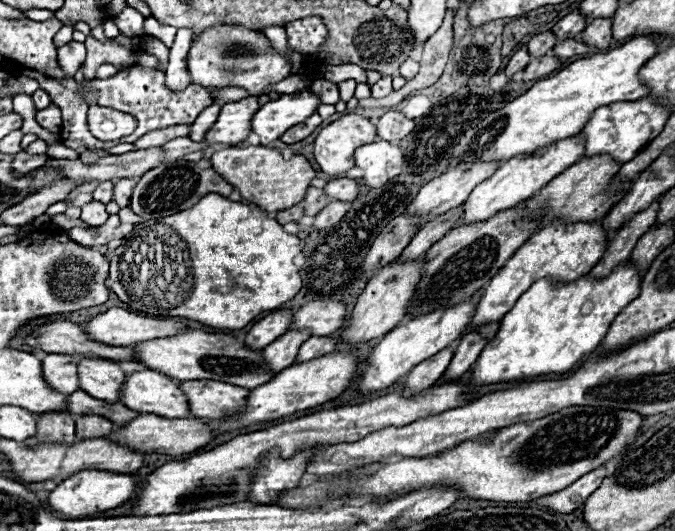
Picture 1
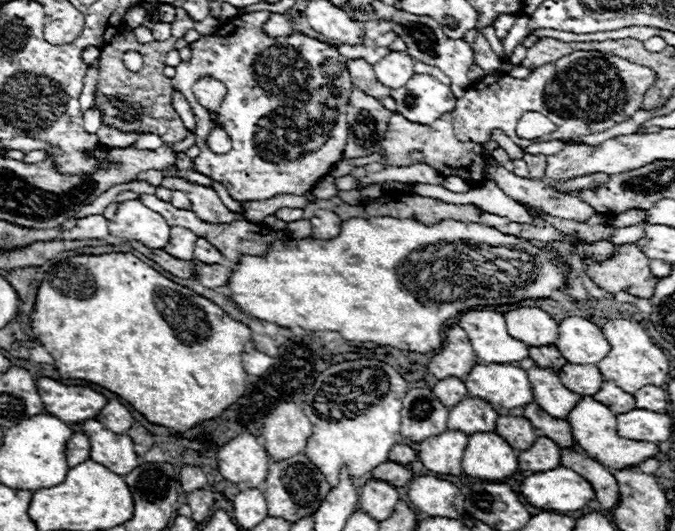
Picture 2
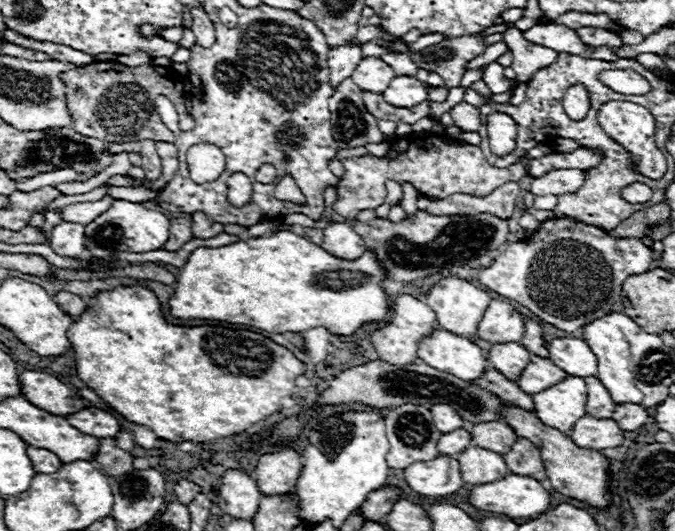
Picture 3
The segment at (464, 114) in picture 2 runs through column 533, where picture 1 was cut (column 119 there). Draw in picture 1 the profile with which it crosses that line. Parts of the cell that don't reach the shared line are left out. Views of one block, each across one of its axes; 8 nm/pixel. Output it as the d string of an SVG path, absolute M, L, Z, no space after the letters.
M126 66L122 70L118 70L116 76L108 78L108 80L90 80L90 82L82 82L84 86L96 88L98 90L98 106L106 106L112 110L120 110L126 114L132 114L138 120L136 130L126 136L126 142L136 142L140 136L144 136L150 130L156 128L166 128L172 124L192 124L196 120L196 116L208 106L212 104L212 96L208 94L208 90L204 86L198 84L190 84L186 90L182 92L172 92L166 88L164 84L164 72L156 70L156 68L144 68L144 66Z

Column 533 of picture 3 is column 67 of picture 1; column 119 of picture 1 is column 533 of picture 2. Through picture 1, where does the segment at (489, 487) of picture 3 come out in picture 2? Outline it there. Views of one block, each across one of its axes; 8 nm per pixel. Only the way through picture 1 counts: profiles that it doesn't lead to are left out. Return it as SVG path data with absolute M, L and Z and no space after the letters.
M564 466L526 476L520 494L528 504L556 512L580 510L594 498L590 482Z

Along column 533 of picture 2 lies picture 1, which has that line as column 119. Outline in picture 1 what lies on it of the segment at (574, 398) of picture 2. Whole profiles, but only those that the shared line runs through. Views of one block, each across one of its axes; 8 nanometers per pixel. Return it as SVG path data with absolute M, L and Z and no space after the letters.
M74 354L74 362L78 368L80 390L90 396L106 402L116 402L120 394L120 384L124 382L124 372L112 360L104 358L86 358Z

